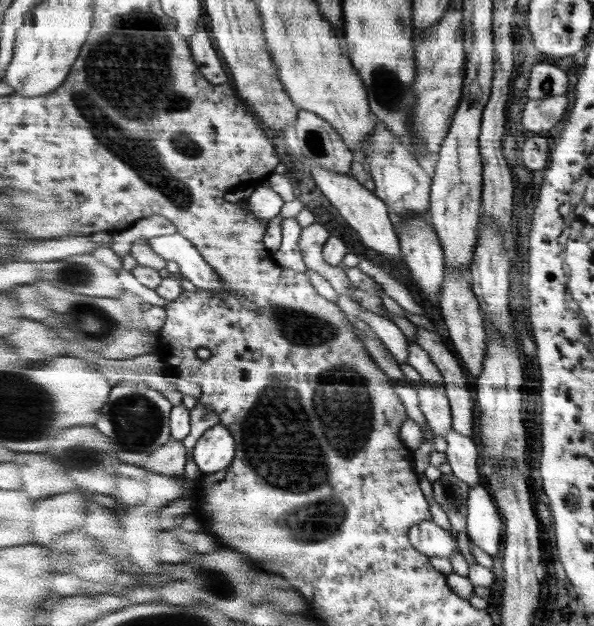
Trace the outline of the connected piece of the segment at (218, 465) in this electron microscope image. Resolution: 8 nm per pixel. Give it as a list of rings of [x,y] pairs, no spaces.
[[[218,423],[198,439],[192,448],[192,461],[202,475],[227,469],[236,455],[236,445],[230,431]]]

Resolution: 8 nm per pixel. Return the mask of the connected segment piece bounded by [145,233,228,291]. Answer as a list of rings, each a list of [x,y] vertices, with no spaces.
[[[179,233],[170,236],[156,236],[146,239],[150,248],[164,257],[167,261],[174,260],[180,268],[180,275],[187,278],[197,288],[208,291],[222,291],[224,285],[228,285],[220,276],[212,270],[198,249]]]

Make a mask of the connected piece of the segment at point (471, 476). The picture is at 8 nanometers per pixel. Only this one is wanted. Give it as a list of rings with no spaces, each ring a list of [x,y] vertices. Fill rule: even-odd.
[[[456,430],[446,432],[444,437],[447,442],[446,458],[452,474],[470,486],[476,486],[480,482],[480,474],[478,474],[478,448],[474,439],[462,436]]]

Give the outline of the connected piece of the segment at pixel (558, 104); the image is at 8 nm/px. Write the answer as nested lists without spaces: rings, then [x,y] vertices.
[[[552,96],[546,100],[530,100],[522,112],[522,127],[532,132],[550,130],[566,114],[566,96]]]

